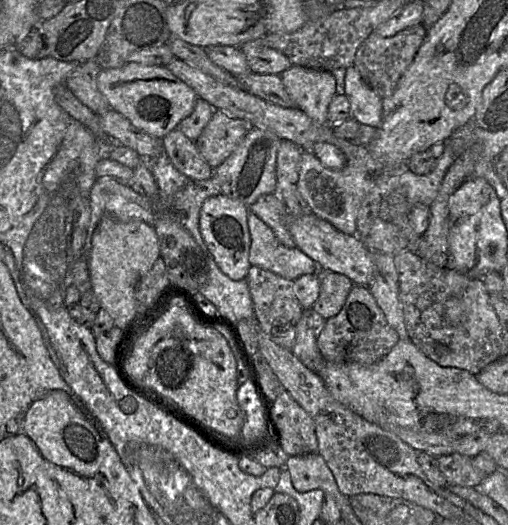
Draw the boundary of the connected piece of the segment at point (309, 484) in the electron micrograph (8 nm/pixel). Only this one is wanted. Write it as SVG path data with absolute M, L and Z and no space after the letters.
M320 454L291 456L284 469L290 473L292 484L297 491L322 490L332 496L341 509L345 495L340 492L332 471Z

